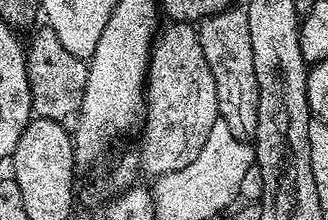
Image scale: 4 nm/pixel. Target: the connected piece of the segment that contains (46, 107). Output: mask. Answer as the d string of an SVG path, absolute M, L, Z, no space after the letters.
M48 23L32 30L33 38L27 41L25 62L27 79L31 87L33 117L51 119L55 123L72 127L77 124L77 116L83 107L83 91L87 91L88 64L82 58L71 55L59 40L59 35Z

